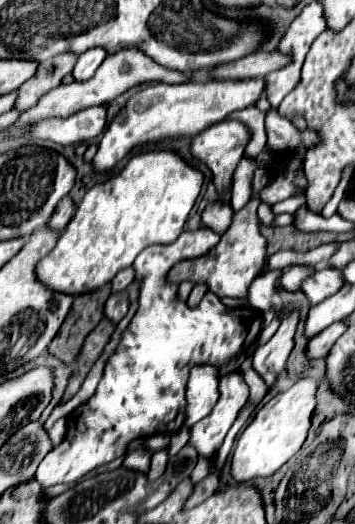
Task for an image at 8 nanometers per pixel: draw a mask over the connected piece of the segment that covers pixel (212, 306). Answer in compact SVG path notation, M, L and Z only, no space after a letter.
M209 228L185 230L179 236L179 240L175 240L171 244L151 246L137 256L137 260L133 264L137 278L141 278L141 294L139 294L137 314L133 316L129 328L123 332L123 338L121 338L115 354L109 358L105 374L103 374L95 394L85 404L81 404L79 408L75 408L71 412L69 428L67 428L63 442L59 446L55 446L39 464L35 478L39 480L39 484L43 488L79 480L87 472L123 456L127 446L133 440L147 438L147 436L159 434L159 432L177 432L185 420L185 386L187 386L189 370L197 364L221 366L255 342L255 338L261 332L261 322L263 322L259 312L255 312L251 308L227 308L215 294L207 294L197 308L189 308L185 302L177 300L177 284L167 278L173 264L177 264L181 260L189 260L189 258L193 258L193 260L201 258L211 248L215 248L219 238L221 236L217 236Z

